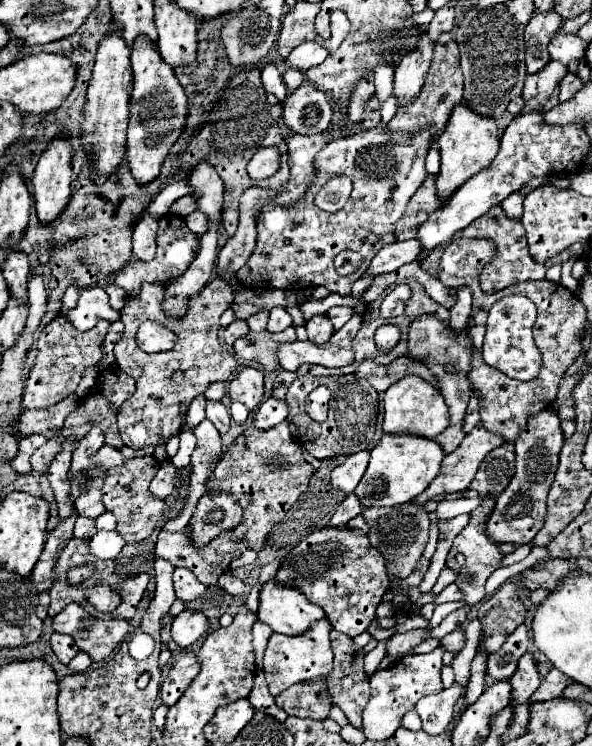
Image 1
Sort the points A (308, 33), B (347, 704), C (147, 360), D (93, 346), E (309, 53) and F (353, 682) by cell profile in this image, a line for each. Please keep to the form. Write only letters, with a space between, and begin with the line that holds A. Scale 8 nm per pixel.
A
B F
C
D
E

